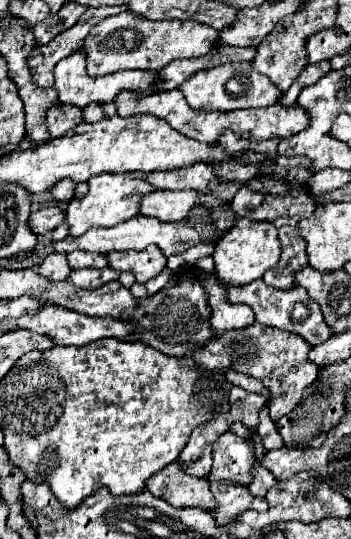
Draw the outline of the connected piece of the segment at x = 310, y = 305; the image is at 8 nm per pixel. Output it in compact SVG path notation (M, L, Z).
M258 279L258 281L252 281L250 285L226 287L226 289L228 289L228 299L232 303L248 303L254 309L256 321L260 325L270 325L270 327L278 327L278 329L284 329L284 331L290 331L290 333L298 333L310 345L324 343L332 335L330 327L324 323L324 317L322 317L322 311L318 307L318 303L314 299L310 299L306 289L302 289L302 287L282 291L282 289L268 287L268 285L264 285L262 279Z

